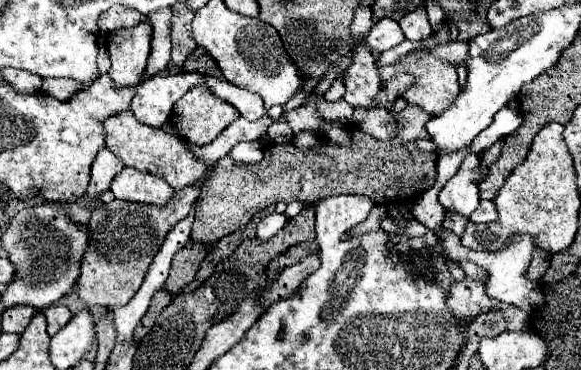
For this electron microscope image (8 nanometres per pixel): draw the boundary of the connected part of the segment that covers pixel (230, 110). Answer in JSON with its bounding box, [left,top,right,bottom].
[171,87,239,145]

